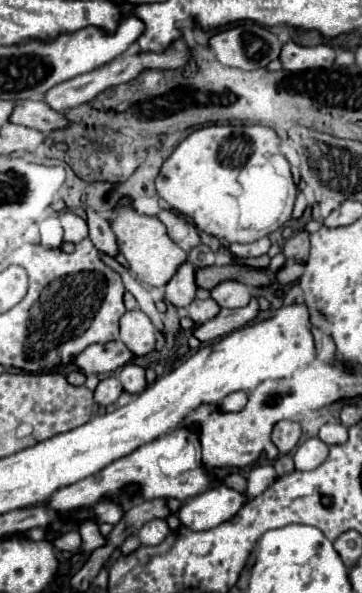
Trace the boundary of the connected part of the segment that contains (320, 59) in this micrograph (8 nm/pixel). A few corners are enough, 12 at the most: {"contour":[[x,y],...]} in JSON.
{"contour":[[282,45],[280,61],[288,71],[330,67],[336,51],[328,45]]}

